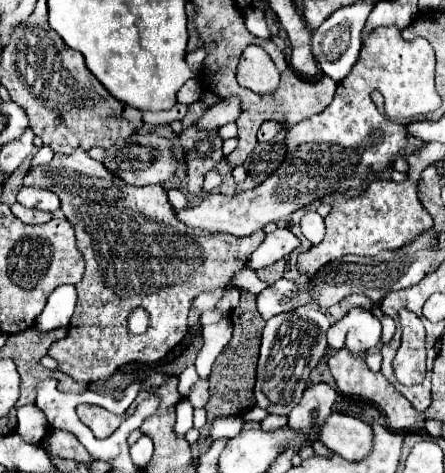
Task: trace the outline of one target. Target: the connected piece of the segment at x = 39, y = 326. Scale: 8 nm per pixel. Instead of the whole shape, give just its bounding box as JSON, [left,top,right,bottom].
[35,285,77,331]

